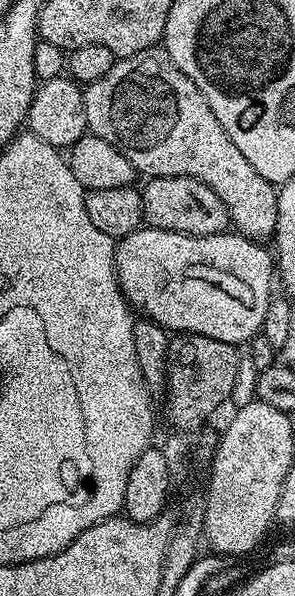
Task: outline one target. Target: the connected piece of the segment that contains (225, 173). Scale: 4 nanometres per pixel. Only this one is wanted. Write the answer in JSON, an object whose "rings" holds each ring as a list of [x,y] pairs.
{"rings":[[[150,49],[141,51],[138,55],[118,58],[111,73],[107,73],[105,79],[88,84],[84,93],[88,134],[103,137],[119,148],[142,176],[189,175],[192,179],[203,181],[203,185],[215,189],[215,197],[219,197],[219,201],[228,207],[230,224],[240,234],[254,241],[269,241],[274,238],[278,188],[255,173],[255,165],[251,165],[251,161],[239,153],[239,145],[235,145],[235,141],[227,137],[223,125],[219,125],[219,117],[215,117],[211,105],[207,105],[207,97],[203,97],[195,81],[188,79],[170,61],[164,50]]]}

